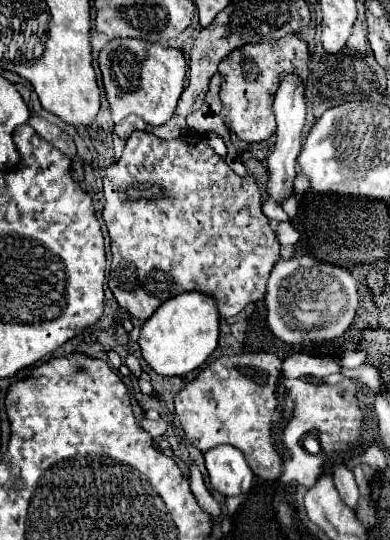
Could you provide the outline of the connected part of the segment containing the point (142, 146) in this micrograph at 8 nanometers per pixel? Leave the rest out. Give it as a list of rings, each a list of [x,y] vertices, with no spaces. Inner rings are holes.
[[[133,131],[133,135],[127,139],[123,155],[119,161],[115,161],[113,165],[109,165],[105,169],[105,177],[103,177],[103,191],[105,191],[105,207],[103,207],[103,221],[107,225],[109,237],[111,237],[111,249],[113,249],[113,263],[111,263],[111,273],[109,273],[109,289],[113,291],[119,307],[127,309],[135,319],[149,319],[155,309],[165,303],[167,299],[197,289],[203,293],[209,293],[217,299],[219,305],[219,313],[223,317],[233,317],[237,315],[247,303],[259,301],[265,293],[265,279],[269,277],[269,271],[273,267],[273,261],[279,255],[279,241],[269,225],[269,219],[265,217],[265,213],[261,211],[261,193],[259,187],[255,183],[253,177],[239,177],[237,173],[233,173],[227,165],[221,163],[219,155],[211,149],[207,135],[199,135],[199,133],[191,133],[191,141],[181,135],[177,139],[159,139],[153,133],[147,131]]]

